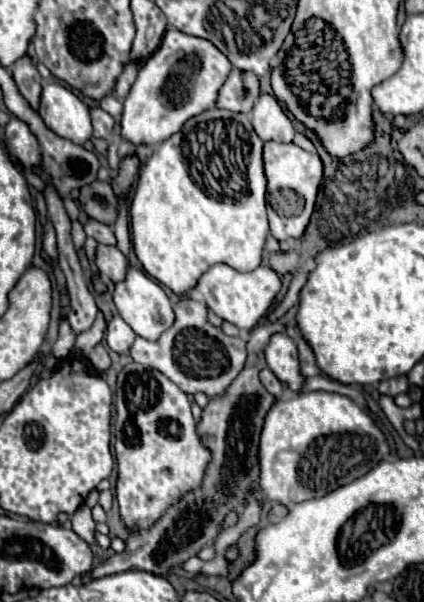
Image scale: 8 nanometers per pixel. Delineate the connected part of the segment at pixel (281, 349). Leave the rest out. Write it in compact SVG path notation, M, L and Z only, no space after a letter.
M274 332L266 344L266 364L268 368L286 382L294 392L298 392L304 384L304 378L300 376L300 364L298 364L298 350L296 344L290 340L284 332Z

